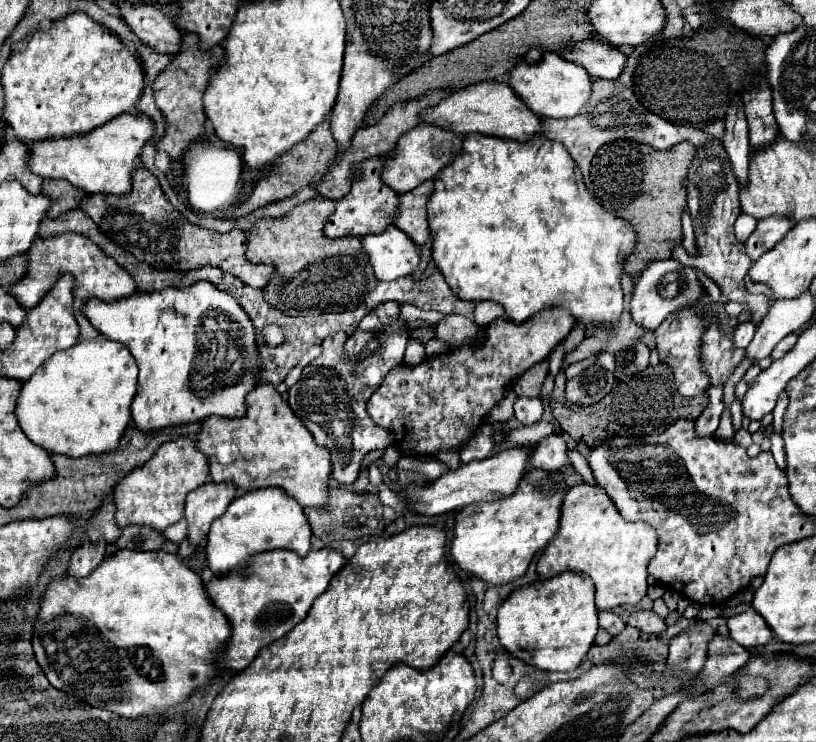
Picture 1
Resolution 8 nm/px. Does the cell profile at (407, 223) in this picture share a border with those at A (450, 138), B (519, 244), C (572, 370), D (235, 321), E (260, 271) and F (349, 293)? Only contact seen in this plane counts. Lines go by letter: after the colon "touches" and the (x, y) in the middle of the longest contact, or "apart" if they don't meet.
A: touches (416, 186)
B: touches (427, 210)
C: apart
D: apart
E: apart
F: apart

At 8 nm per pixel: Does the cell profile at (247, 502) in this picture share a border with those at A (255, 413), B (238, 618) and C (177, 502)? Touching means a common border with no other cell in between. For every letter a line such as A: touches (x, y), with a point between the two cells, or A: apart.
A: touches (279, 487)
B: touches (265, 552)
C: apart

